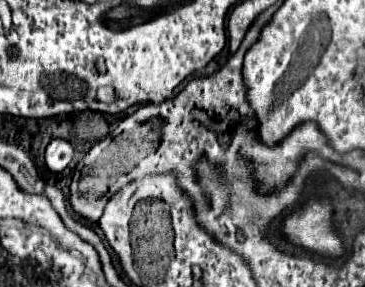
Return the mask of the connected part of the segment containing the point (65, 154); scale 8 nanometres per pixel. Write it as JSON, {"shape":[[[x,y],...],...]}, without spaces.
{"shape":[[[64,139],[50,141],[50,145],[46,147],[46,167],[48,167],[48,171],[52,171],[52,173],[64,171],[70,165],[72,155],[74,155],[74,151],[72,151],[68,141],[64,141]]]}

